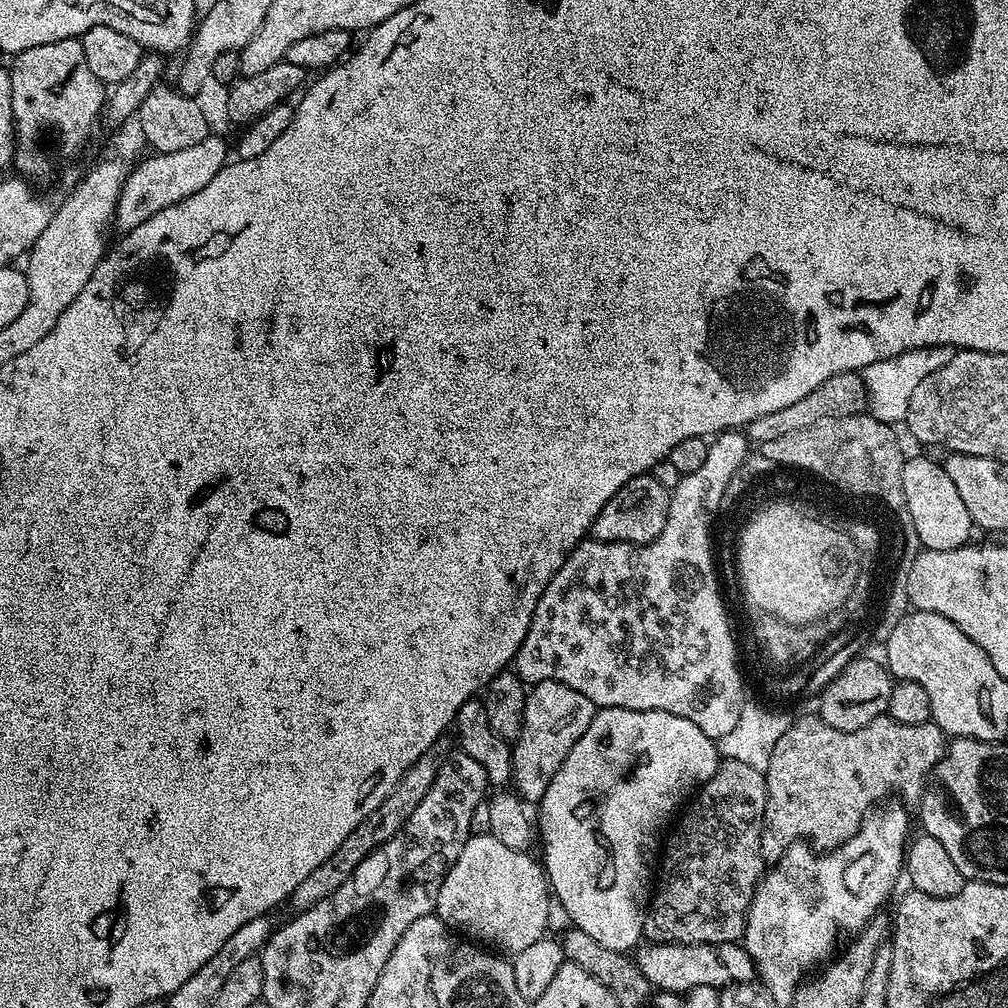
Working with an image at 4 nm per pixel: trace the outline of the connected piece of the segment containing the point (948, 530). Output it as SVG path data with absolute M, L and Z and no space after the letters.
M924 456L905 459L902 470L902 490L906 494L906 506L918 530L921 545L928 550L954 550L969 543L974 525L954 482L946 474L943 463L927 460Z

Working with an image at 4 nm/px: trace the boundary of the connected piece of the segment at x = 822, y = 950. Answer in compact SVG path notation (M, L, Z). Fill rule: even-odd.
M888 802L869 812L868 815L865 816L863 824L860 825L860 829L856 831L856 834L851 836L844 844L841 844L839 848L819 852L814 850L812 845L807 842L794 843L784 851L780 860L775 861L774 866L769 867L767 871L765 871L760 883L756 886L756 893L748 907L748 917L746 918L742 943L746 954L750 954L750 958L756 964L756 975L759 983L768 995L771 996L777 1006L791 1005L792 1001L796 998L796 990L801 981L803 981L817 965L827 961L829 957L837 951L836 939L839 938L840 932L848 932L847 934L861 932L861 930L872 921L873 916L881 911L880 907L887 902L888 895L895 890L896 879L898 879L899 876L901 879L902 873L906 868L906 849L910 844L910 835L908 836L908 812L903 807L907 808L900 802Z

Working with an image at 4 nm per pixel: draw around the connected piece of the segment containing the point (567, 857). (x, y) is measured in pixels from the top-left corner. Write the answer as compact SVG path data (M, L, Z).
M660 712L657 716L604 716L604 724L592 725L595 726L596 732L588 728L586 734L578 738L580 752L588 756L588 768L584 768L584 780L588 780L588 820L580 820L580 828L572 828L572 836L564 836L564 868L543 868L543 870L548 877L551 895L560 900L565 914L572 919L571 923L575 927L586 930L590 938L602 942L602 946L607 946L610 950L631 953L641 943L644 934L644 919L648 917L648 906L654 891L654 869L658 864L658 853L666 836L666 829L673 823L674 817L681 811L685 801L703 788L706 781L714 778L722 756L717 751L717 741L702 734L702 730L694 726L694 722L680 720L678 714Z

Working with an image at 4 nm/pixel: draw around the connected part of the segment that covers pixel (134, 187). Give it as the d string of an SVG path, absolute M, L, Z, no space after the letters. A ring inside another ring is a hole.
M209 134L198 146L189 146L186 150L173 152L157 152L148 154L137 168L133 167L124 179L120 197L114 209L114 224L120 230L136 228L146 218L158 214L158 210L166 210L166 206L174 206L182 202L182 198L190 198L190 194L198 194L222 170L230 160L230 144L216 134Z

